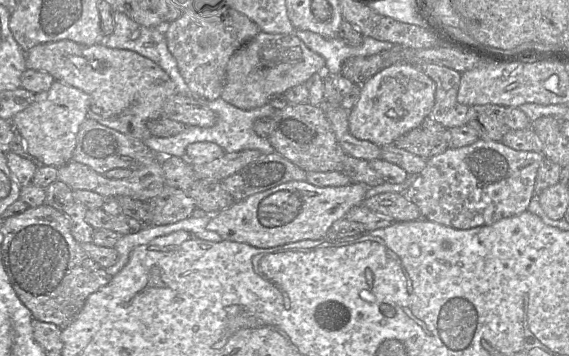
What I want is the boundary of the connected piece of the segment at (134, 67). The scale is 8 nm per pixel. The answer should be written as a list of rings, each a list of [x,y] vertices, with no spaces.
[[[60,40],[39,44],[26,51],[26,66],[27,69],[47,72],[56,81],[84,91],[90,97],[88,118],[139,140],[152,136],[147,122],[159,118],[165,100],[176,93],[173,81],[159,65],[134,51],[109,48],[103,43],[85,46],[71,40]]]

